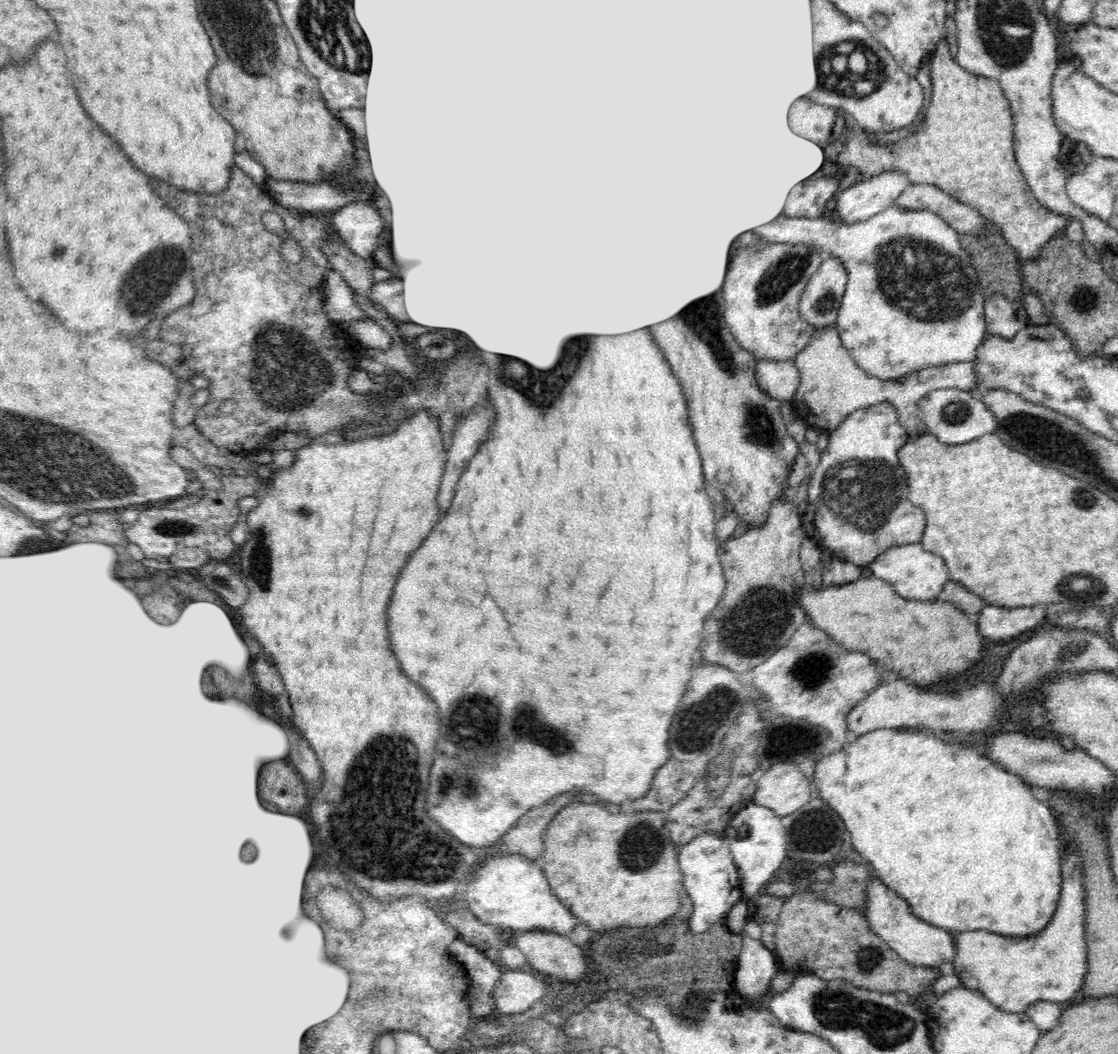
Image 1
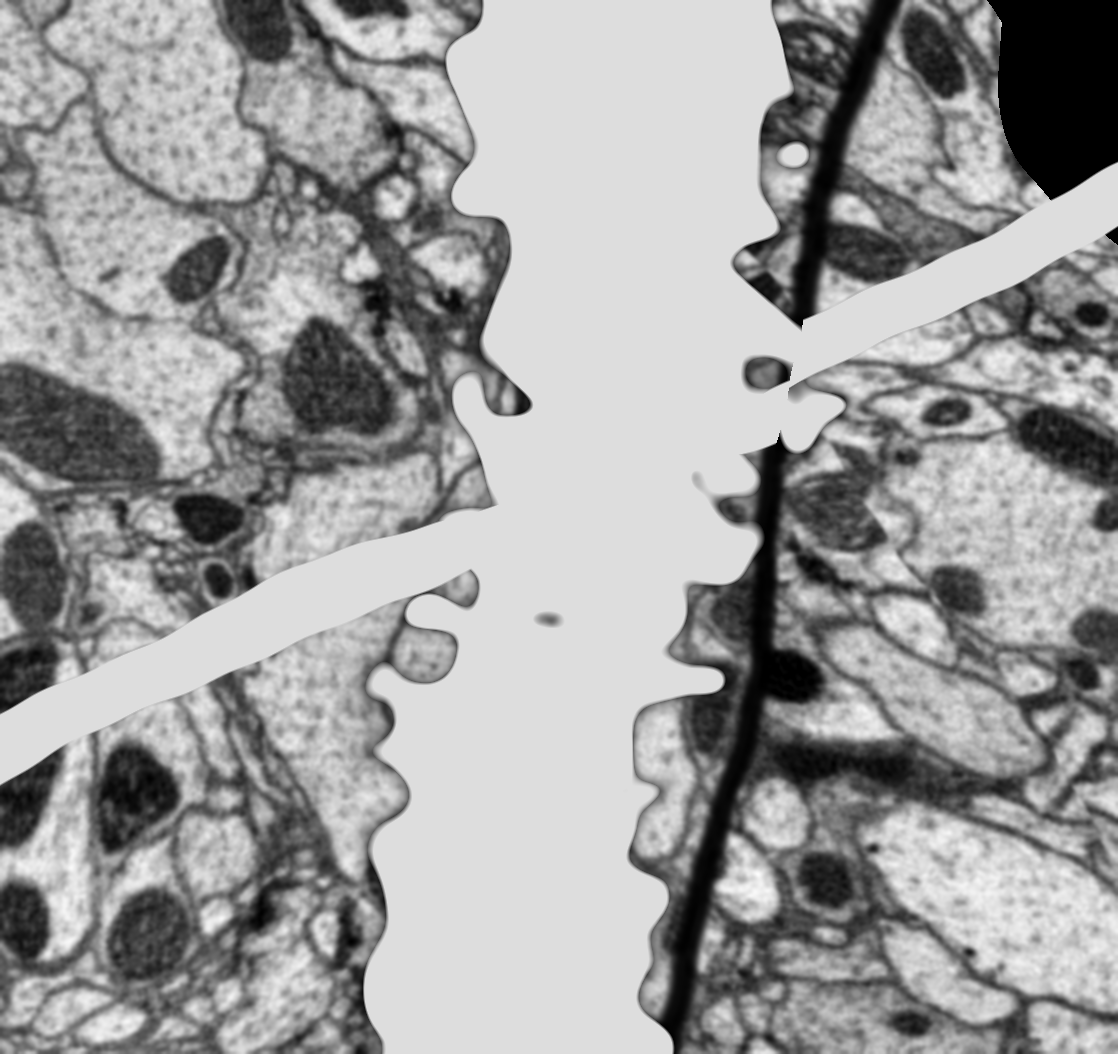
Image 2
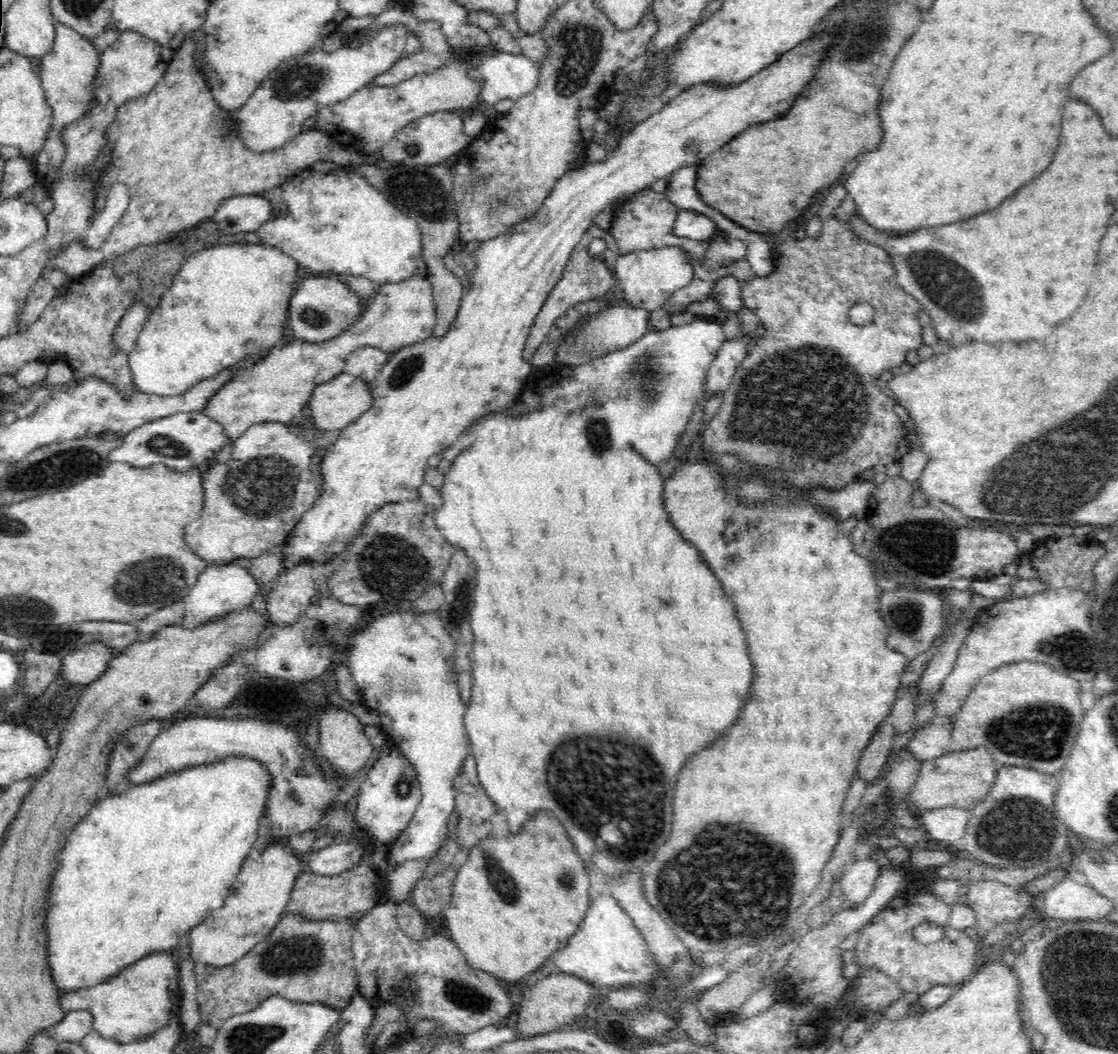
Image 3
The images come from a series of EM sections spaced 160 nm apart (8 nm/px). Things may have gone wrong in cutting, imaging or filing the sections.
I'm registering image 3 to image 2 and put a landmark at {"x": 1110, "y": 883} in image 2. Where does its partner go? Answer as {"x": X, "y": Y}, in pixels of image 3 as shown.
{"x": 75, "y": 821}

